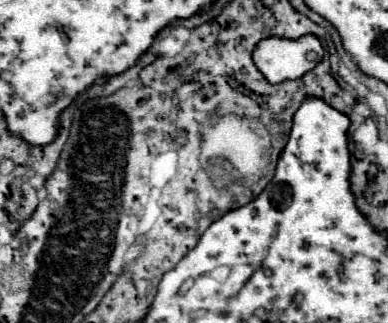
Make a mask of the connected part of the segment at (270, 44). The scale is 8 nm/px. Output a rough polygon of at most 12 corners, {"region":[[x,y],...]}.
{"region":[[315,36],[269,38],[255,64],[271,84],[315,68]]}

